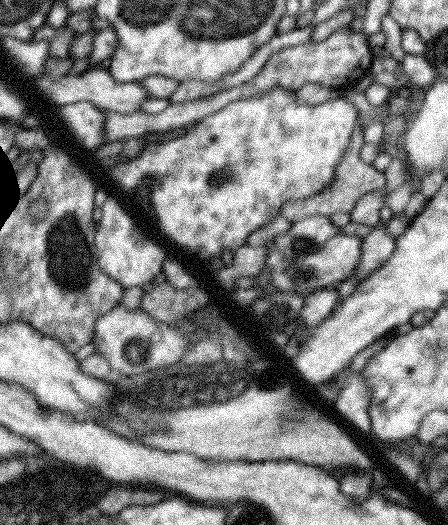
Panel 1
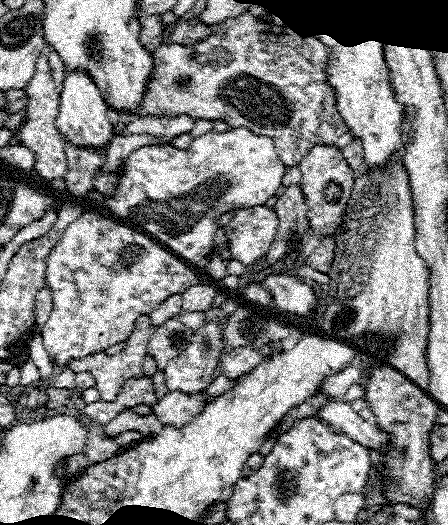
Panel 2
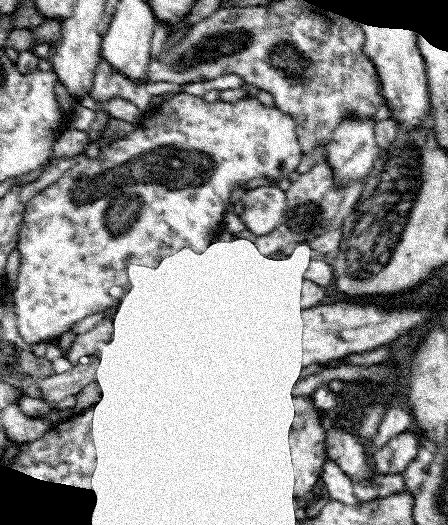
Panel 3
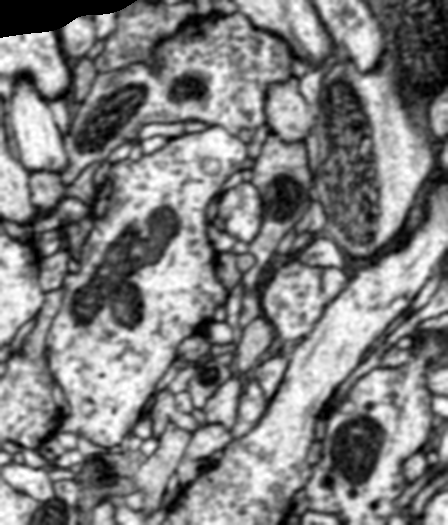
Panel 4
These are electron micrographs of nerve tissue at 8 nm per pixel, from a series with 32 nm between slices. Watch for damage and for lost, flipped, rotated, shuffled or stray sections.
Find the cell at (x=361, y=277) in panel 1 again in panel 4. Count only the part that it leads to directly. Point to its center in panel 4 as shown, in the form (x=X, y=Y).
(x=211, y=437)

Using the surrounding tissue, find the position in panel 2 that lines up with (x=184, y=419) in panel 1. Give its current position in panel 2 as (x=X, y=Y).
(x=383, y=243)

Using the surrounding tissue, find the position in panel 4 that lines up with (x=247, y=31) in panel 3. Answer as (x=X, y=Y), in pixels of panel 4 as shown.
(x=137, y=84)

